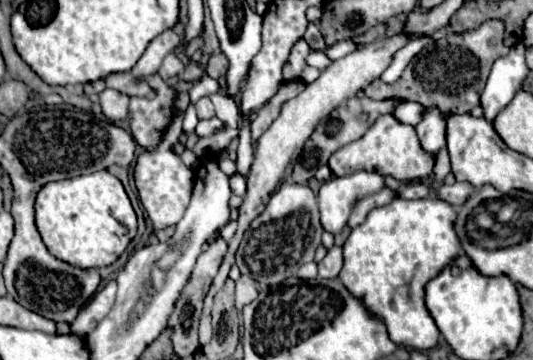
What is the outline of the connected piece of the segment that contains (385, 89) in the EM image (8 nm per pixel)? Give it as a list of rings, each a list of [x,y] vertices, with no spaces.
[[[490,19],[468,33],[438,39],[434,43],[434,53],[418,53],[408,63],[408,67],[396,83],[386,85],[380,79],[376,79],[364,89],[364,93],[372,99],[416,99],[426,107],[438,107],[442,113],[468,113],[480,103],[478,87],[482,93],[492,63],[498,57],[504,57],[506,53],[508,47],[504,45],[504,23],[500,23],[498,19]]]

